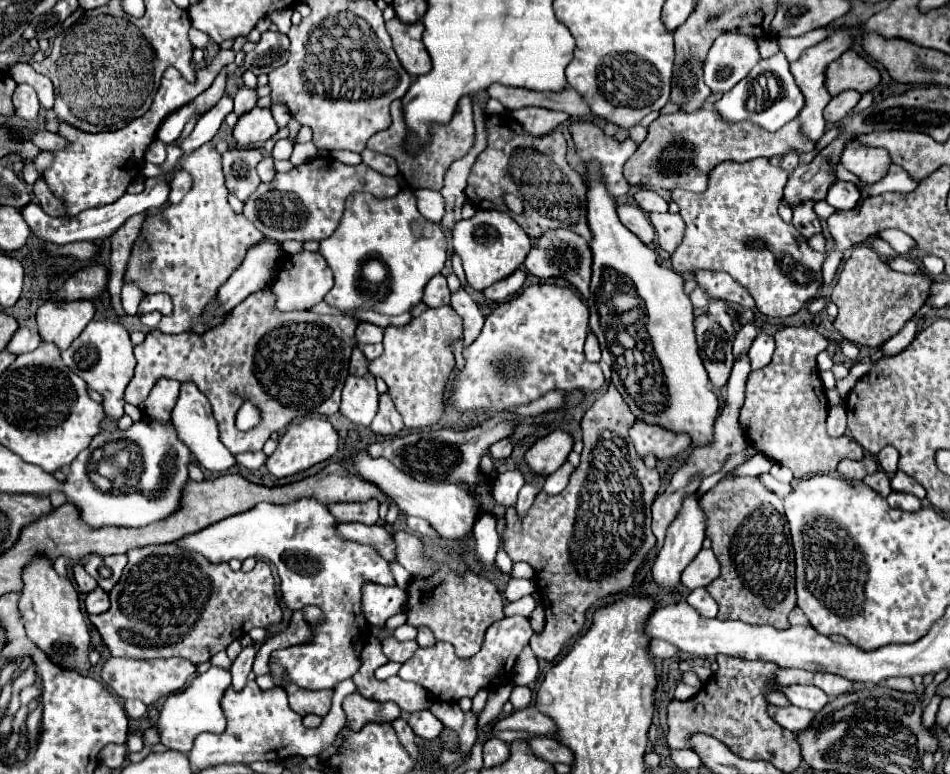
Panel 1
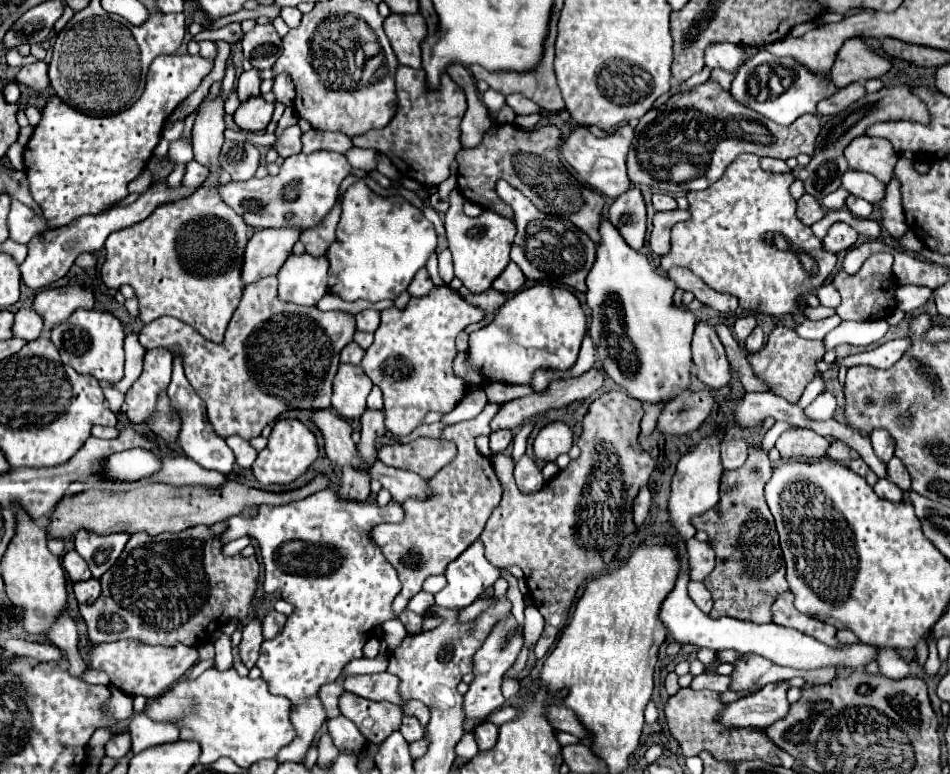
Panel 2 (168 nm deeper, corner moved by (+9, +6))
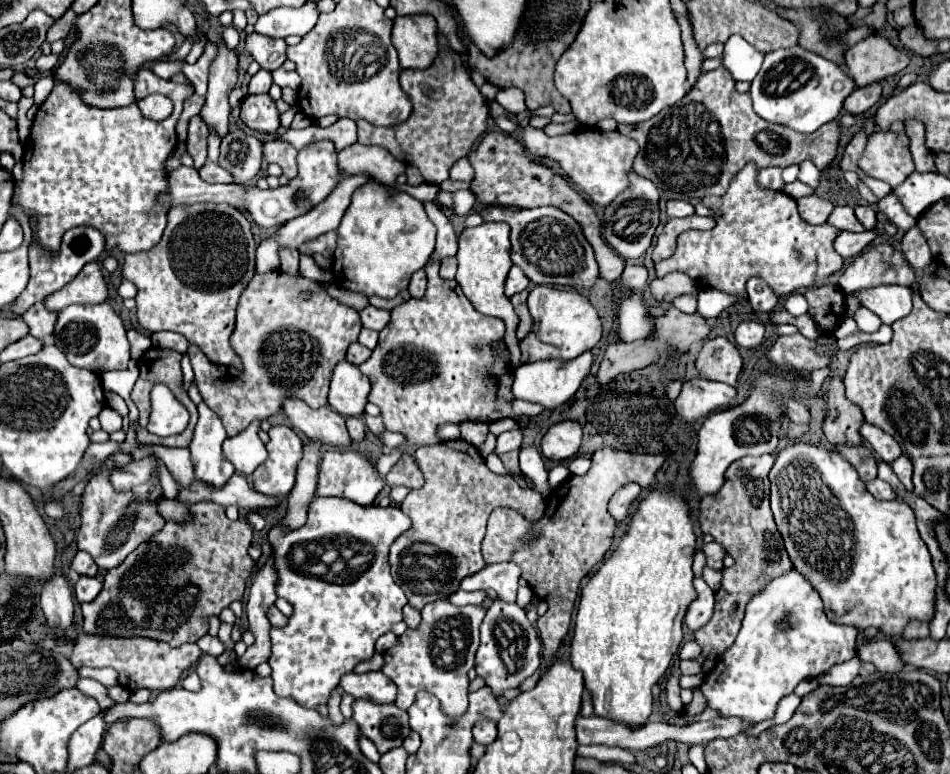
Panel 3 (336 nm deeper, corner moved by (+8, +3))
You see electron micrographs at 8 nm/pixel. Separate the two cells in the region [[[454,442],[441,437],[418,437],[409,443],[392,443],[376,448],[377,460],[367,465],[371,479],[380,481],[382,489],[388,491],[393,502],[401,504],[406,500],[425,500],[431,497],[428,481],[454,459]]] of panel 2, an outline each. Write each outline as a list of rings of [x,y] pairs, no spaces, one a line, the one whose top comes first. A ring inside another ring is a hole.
[[[418,437],[409,443],[392,443],[376,448],[377,460],[432,479],[454,459],[454,442],[441,437]]]
[[[374,460],[367,465],[367,471],[371,479],[380,481],[382,489],[388,491],[393,502],[401,504],[406,500],[425,500],[431,497],[428,479],[404,469],[397,469]]]

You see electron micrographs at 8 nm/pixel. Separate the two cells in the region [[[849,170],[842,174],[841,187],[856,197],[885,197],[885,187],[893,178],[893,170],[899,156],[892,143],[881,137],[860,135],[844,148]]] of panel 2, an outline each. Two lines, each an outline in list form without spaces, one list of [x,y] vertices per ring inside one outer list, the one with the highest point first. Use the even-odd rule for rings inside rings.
[[[860,135],[844,148],[844,157],[849,170],[874,175],[884,184],[890,183],[899,156],[892,143],[881,137]]]
[[[847,170],[843,173],[841,187],[856,197],[885,197],[886,184],[862,171]]]

